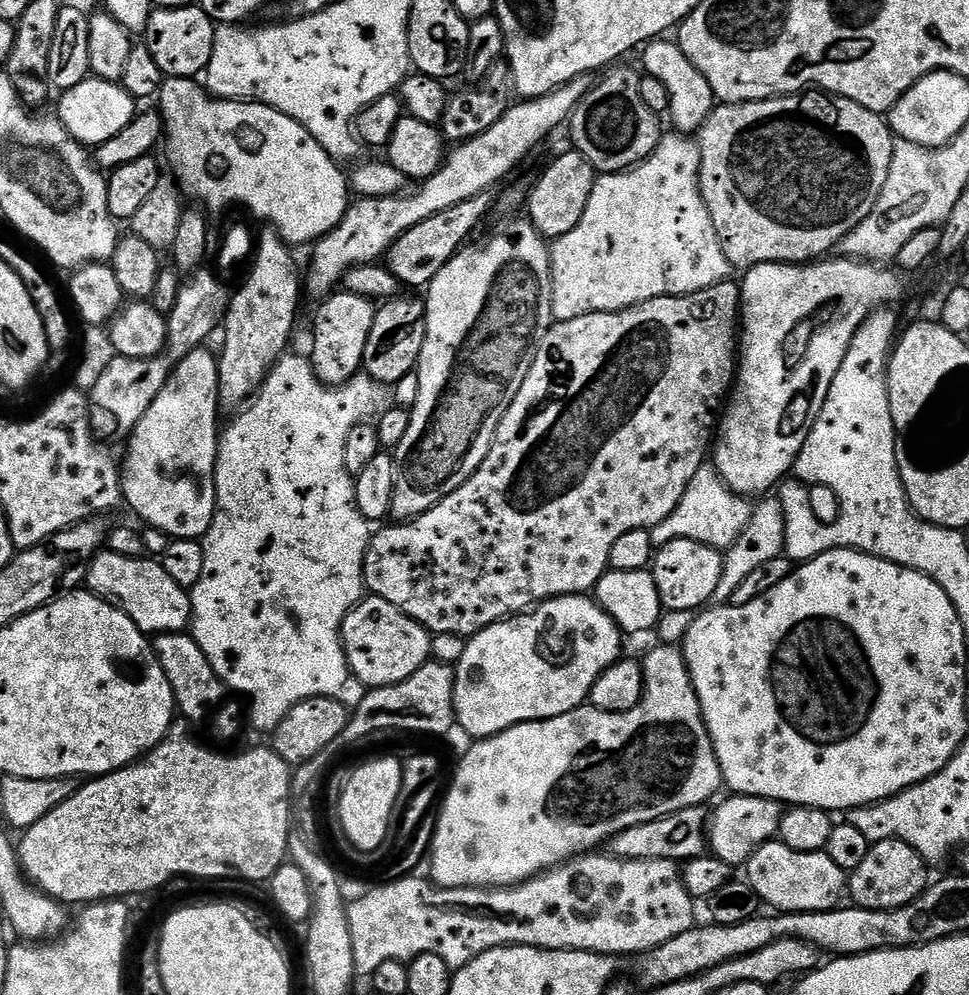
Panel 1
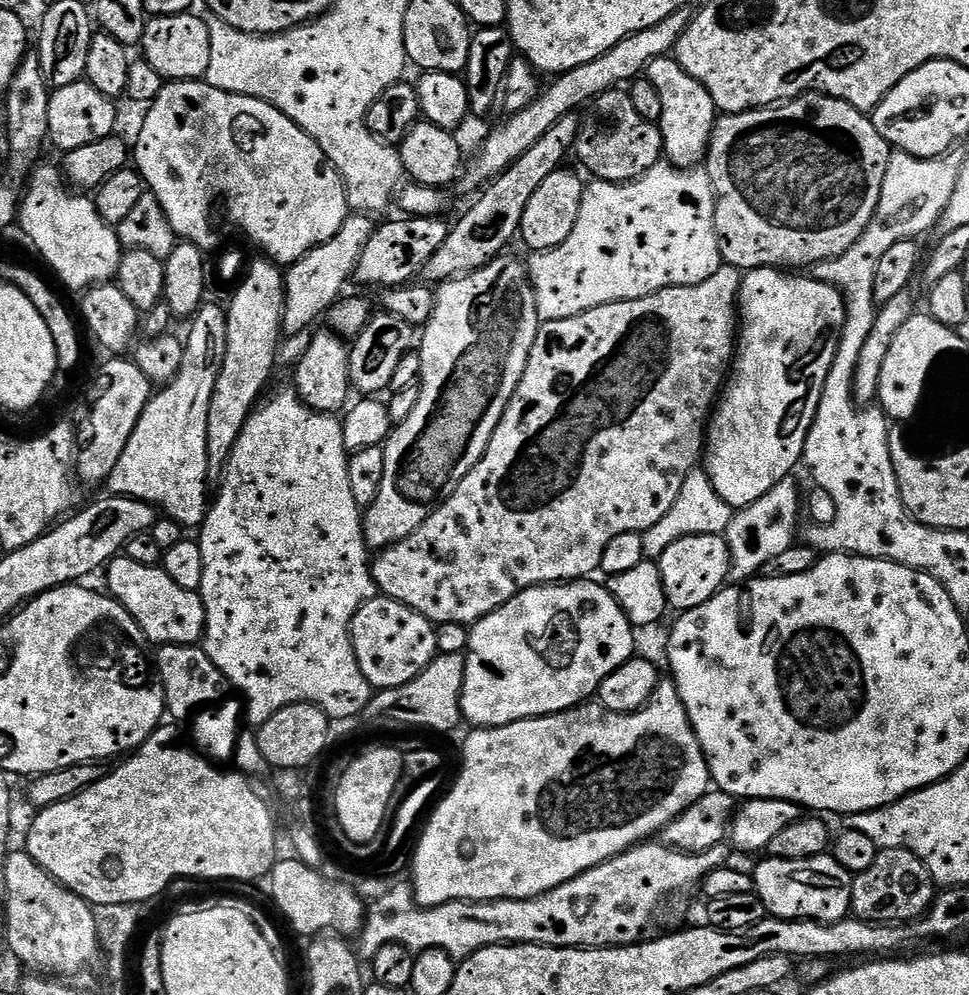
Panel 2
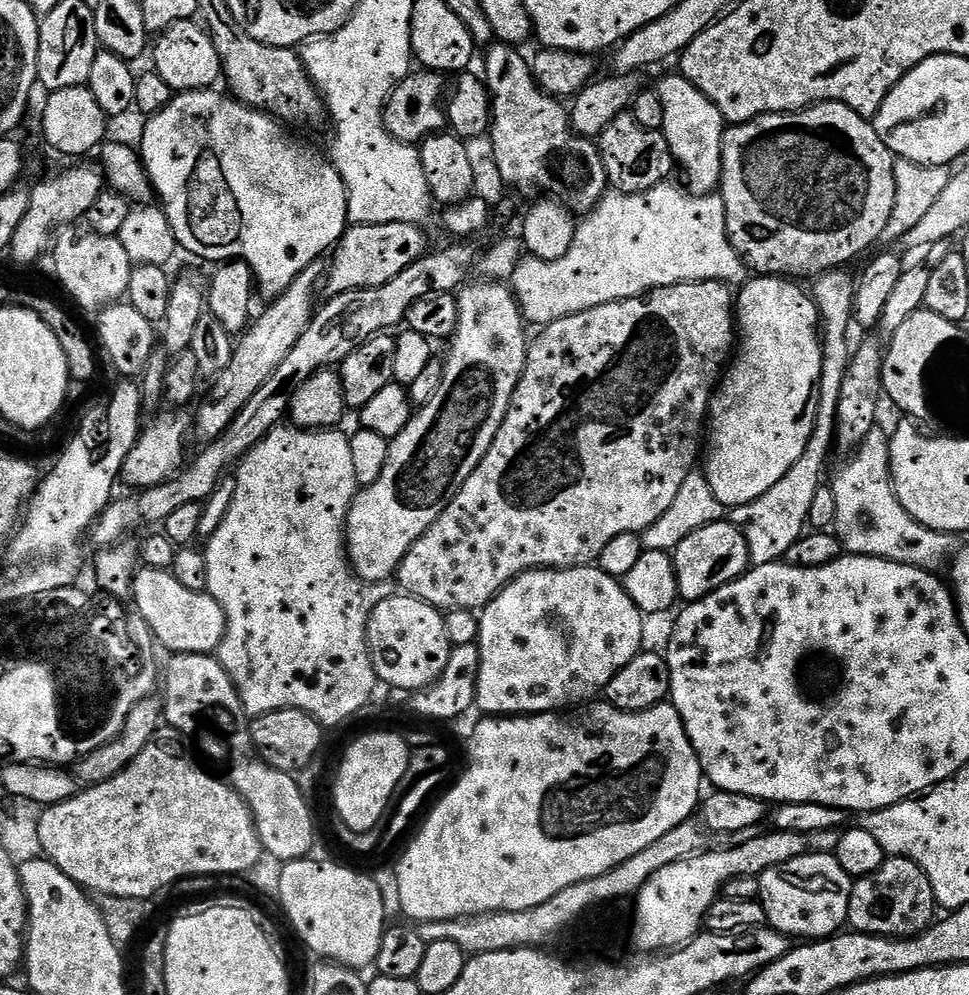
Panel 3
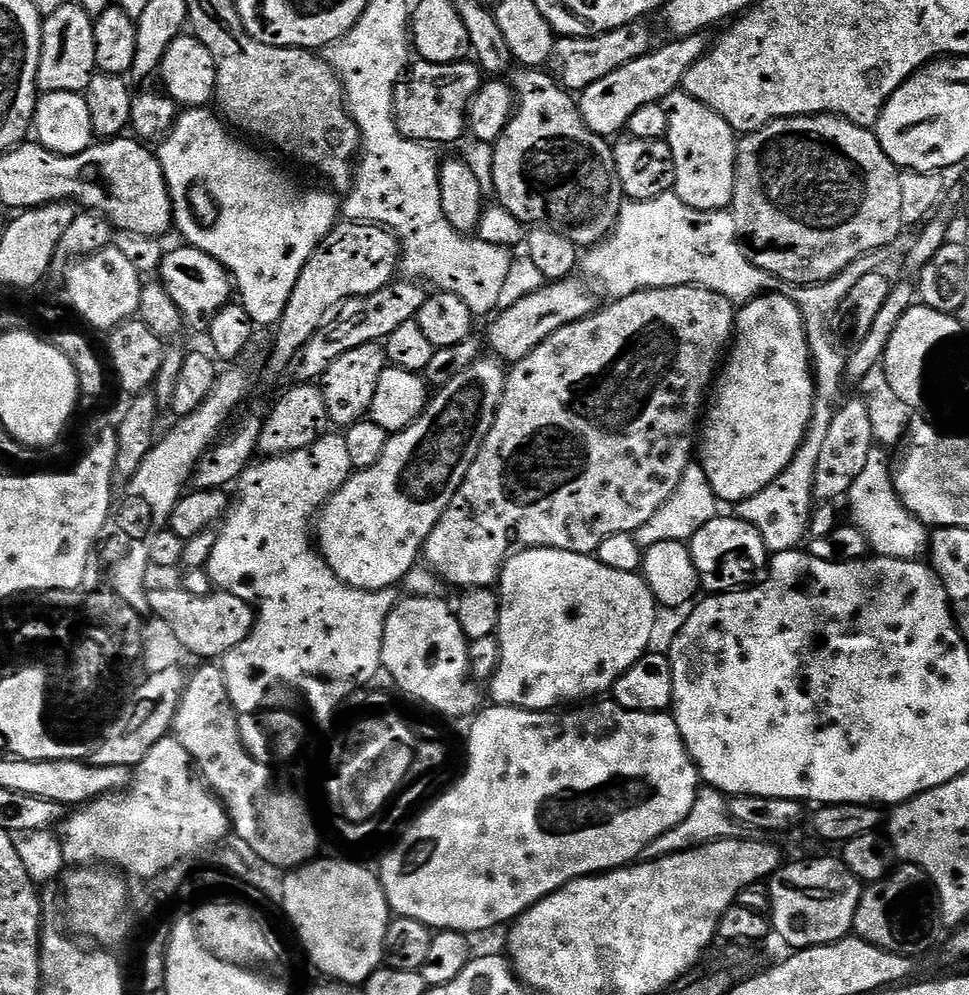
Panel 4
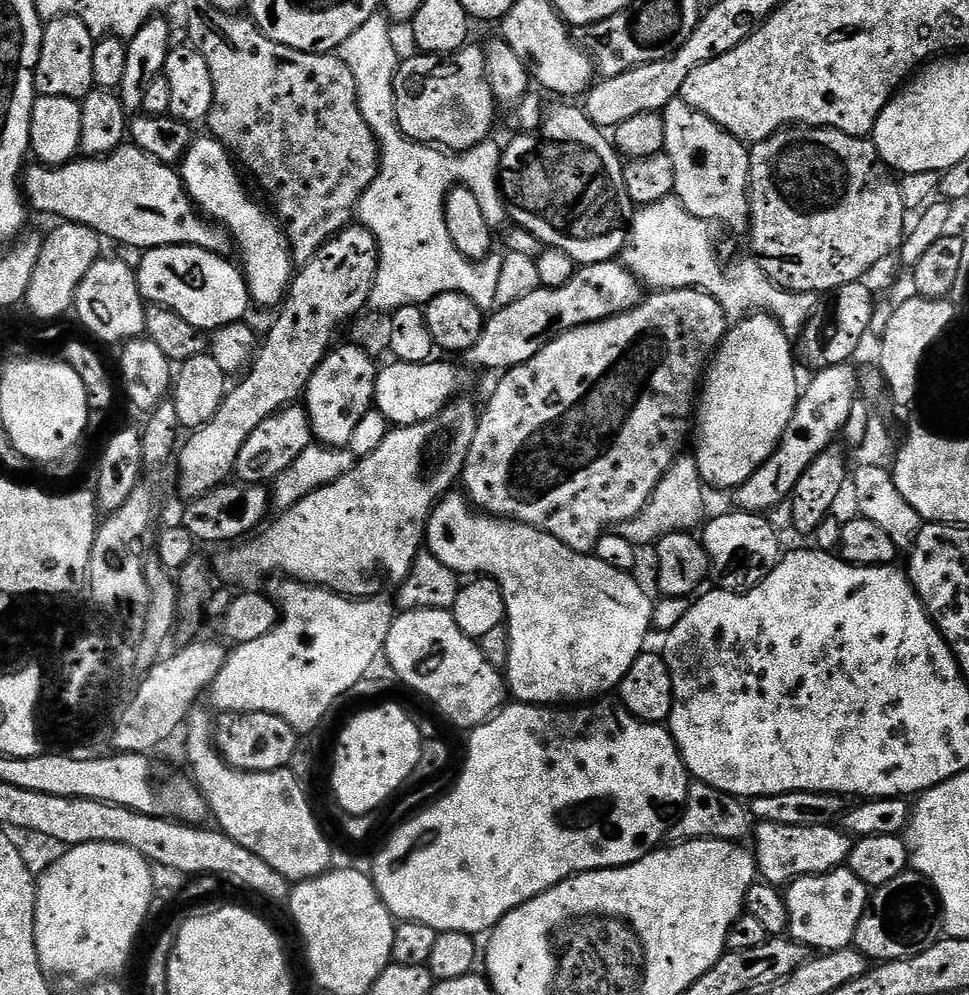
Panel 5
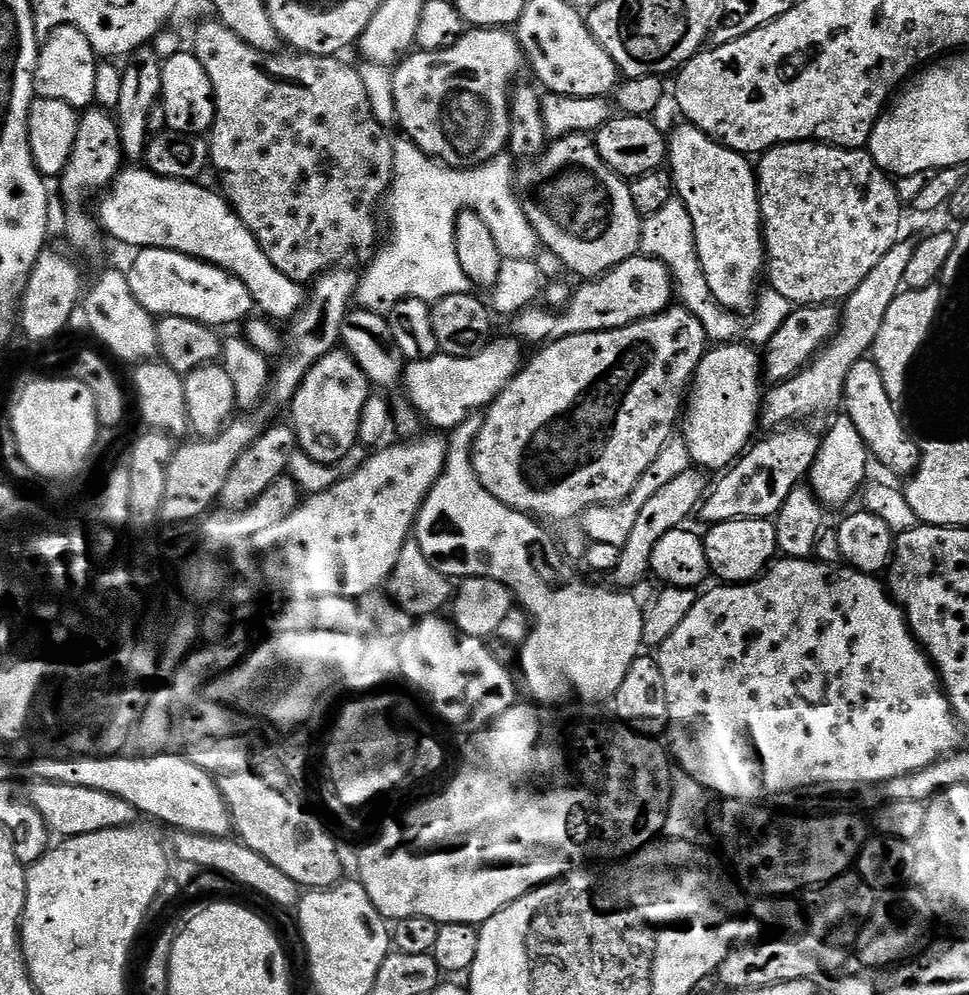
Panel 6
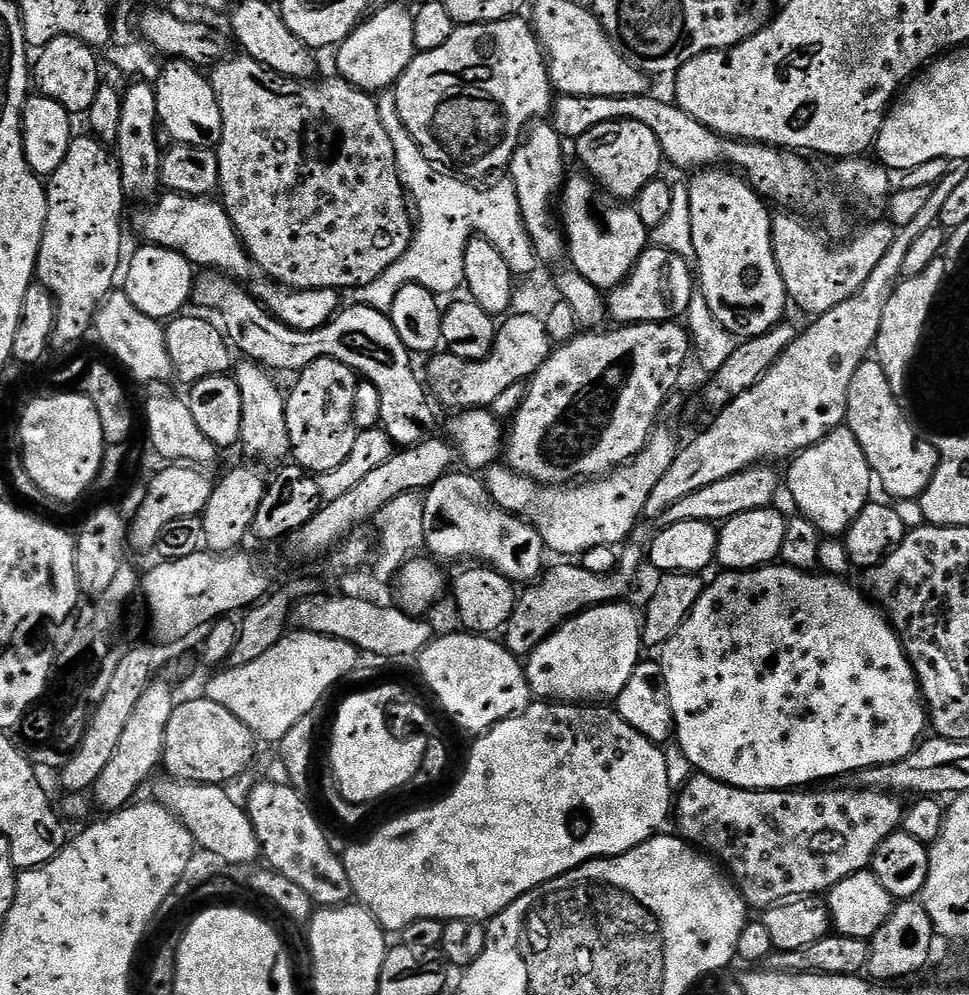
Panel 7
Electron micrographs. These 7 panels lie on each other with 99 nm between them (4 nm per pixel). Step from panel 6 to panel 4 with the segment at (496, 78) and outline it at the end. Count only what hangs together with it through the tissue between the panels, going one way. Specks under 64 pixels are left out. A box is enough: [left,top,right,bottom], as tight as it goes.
[392,60,481,146]

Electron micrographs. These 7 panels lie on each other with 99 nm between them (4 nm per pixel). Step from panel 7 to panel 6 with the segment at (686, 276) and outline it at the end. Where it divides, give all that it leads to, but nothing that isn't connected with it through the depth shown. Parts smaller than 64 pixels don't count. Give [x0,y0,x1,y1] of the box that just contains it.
[511,254,674,345]

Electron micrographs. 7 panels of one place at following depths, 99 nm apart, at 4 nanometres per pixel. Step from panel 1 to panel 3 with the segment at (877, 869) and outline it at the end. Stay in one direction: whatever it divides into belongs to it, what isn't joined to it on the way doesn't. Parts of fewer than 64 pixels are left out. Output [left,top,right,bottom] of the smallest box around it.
[847,856,938,940]

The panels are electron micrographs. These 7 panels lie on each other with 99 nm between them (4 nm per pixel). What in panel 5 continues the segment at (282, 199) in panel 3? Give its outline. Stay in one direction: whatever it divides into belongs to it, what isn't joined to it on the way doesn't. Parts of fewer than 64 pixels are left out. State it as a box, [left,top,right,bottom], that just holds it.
[178,134,294,309]

